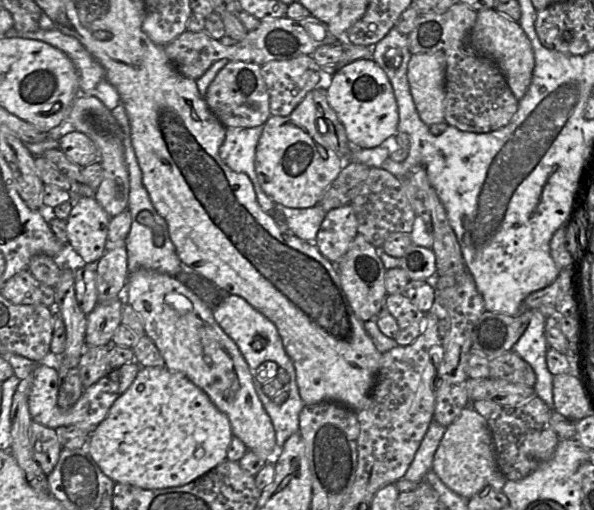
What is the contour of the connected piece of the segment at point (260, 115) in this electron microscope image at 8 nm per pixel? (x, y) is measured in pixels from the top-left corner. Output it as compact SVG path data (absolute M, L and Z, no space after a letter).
M228 61L208 86L205 101L225 127L252 128L269 119L269 95L259 65L251 62Z

